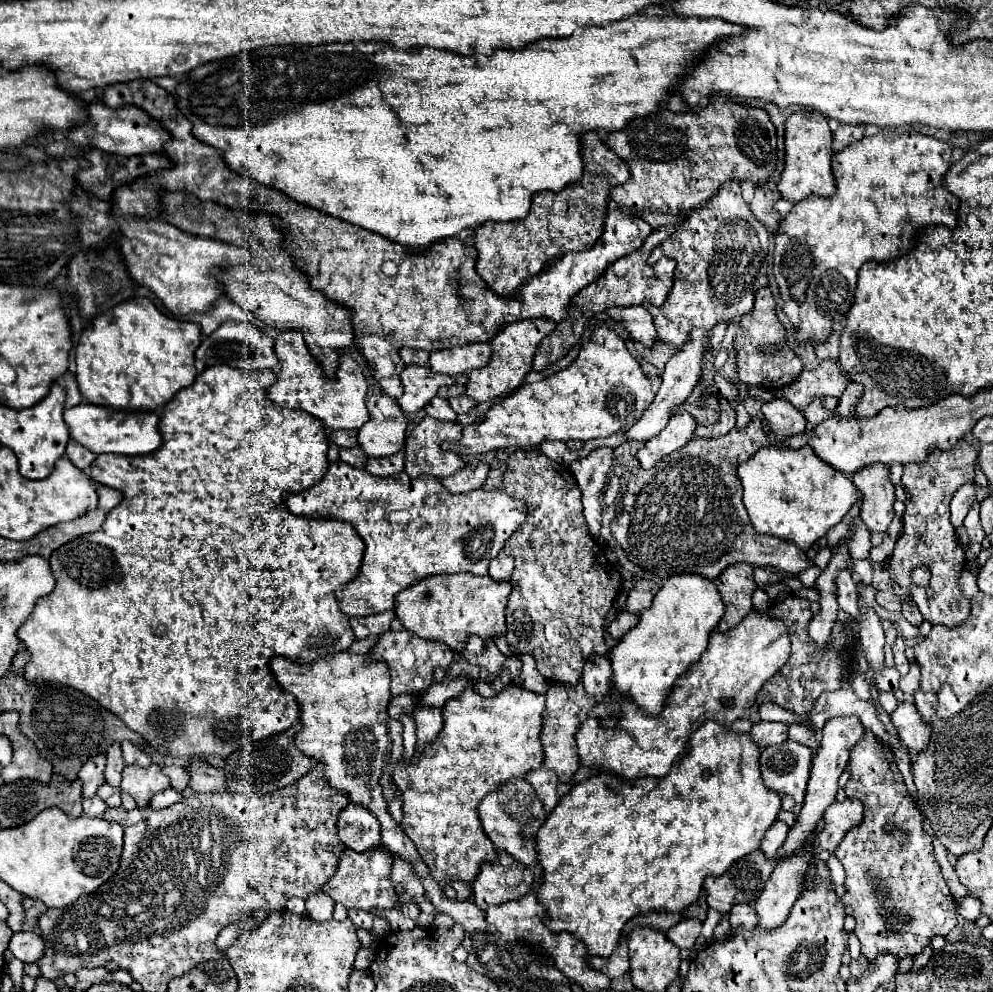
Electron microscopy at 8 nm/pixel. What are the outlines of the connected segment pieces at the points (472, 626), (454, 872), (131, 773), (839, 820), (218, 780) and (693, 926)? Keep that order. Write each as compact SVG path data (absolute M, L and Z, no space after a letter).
M432 575L400 591L394 599L394 611L396 617L402 621L404 629L412 631L414 635L428 641L446 643L452 651L462 651L466 639L472 635L478 635L482 639L494 639L504 635L504 609L510 591L510 581L498 583L488 575Z
M508 685L494 697L482 697L480 693L472 691L470 687L458 699L448 699L442 707L444 727L438 737L424 747L416 765L414 759L406 765L400 759L394 767L392 781L400 787L402 793L402 823L400 827L412 839L418 849L420 859L428 865L428 871L438 881L440 887L446 887L452 881L472 883L478 875L482 861L496 861L496 849L492 841L486 837L476 805L488 795L492 789L508 781L510 777L526 777L528 771L538 769L544 761L544 751L540 745L540 731L542 731L542 711L544 711L544 697L538 693L530 693L520 685Z
M130 765L124 767L122 773L122 785L120 789L130 793L138 807L146 807L148 801L170 787L170 779L162 773L160 765L150 765L150 767L138 767L138 765Z
M856 799L832 803L824 813L824 825L818 833L818 845L824 851L836 851L848 829L856 827L862 819L862 805Z
M194 763L186 768L190 773L190 789L196 793L226 791L226 775L206 763Z
M682 919L680 923L676 923L666 931L666 937L680 949L692 949L700 931L702 923L698 919Z

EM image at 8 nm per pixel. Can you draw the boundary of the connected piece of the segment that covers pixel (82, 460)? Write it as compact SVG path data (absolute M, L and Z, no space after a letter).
M70 439L68 449L66 449L66 457L74 463L74 467L78 467L82 471L88 471L96 455L92 451L88 451L84 445L80 445L80 443L76 443L76 441Z

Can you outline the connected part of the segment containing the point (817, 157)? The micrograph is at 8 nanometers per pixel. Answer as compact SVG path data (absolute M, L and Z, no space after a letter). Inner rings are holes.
M806 111L806 113L792 113L786 119L786 133L784 133L784 171L778 181L778 191L782 199L790 203L798 203L804 197L832 197L836 193L836 181L830 169L832 159L832 133L828 127L828 119L822 113Z

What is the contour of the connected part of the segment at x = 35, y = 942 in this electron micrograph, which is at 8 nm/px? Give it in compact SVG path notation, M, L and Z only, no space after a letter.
M18 931L10 939L10 951L22 963L36 963L44 957L44 941L30 931Z

